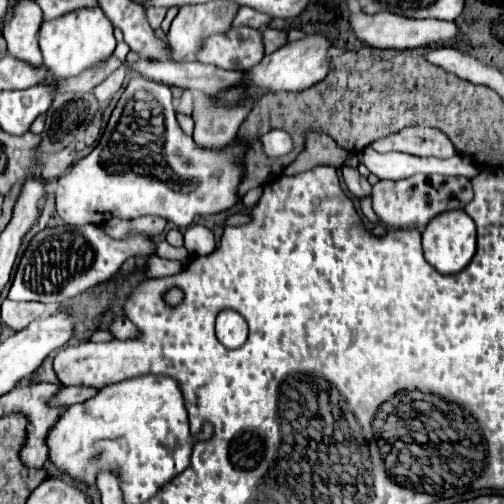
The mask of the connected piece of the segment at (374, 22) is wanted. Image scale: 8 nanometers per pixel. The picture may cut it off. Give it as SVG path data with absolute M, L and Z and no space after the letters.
M356 12L356 14L350 14L350 30L360 42L364 42L368 46L374 46L374 48L396 48L396 50L440 44L440 42L444 42L448 38L454 38L458 34L458 28L456 28L454 22L416 20L416 18L404 18L404 16L392 14L392 12L380 12L380 14Z

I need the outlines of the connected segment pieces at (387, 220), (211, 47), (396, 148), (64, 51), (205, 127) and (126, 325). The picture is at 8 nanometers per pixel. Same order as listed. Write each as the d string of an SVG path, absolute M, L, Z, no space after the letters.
M416 174L406 180L380 180L372 192L372 208L378 214L380 222L392 228L418 228L424 230L426 224L446 212L460 210L472 200L472 184L464 176L440 176L440 174Z
M230 28L226 34L210 36L204 42L198 60L224 70L244 72L264 58L262 30L258 28Z
M410 126L386 138L374 140L372 150L376 152L406 152L412 156L434 156L434 158L450 158L456 154L452 142L438 132L436 128Z
M84 8L70 12L68 16L60 16L60 20L42 22L38 32L40 50L44 56L44 66L54 78L72 78L80 72L106 62L116 48L114 26L102 12L102 8Z
M198 94L194 100L194 140L200 148L228 150L234 144L234 136L244 116L248 116L252 104L244 106L220 106L212 104L208 94Z
M116 320L114 324L112 324L112 328L110 328L110 332L116 336L116 338L120 338L120 340L130 340L130 338L138 338L140 334L138 334L138 328L130 322L130 320Z

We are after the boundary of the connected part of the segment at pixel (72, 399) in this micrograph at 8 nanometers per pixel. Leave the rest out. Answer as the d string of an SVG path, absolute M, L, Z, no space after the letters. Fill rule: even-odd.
M74 386L74 388L60 388L52 404L78 404L84 400L90 400L96 394L96 388L86 388L86 386Z

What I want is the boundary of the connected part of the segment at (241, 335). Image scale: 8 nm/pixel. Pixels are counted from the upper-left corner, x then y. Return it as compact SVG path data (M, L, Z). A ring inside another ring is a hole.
M222 310L216 320L216 336L228 348L240 348L248 338L248 324L236 310Z

